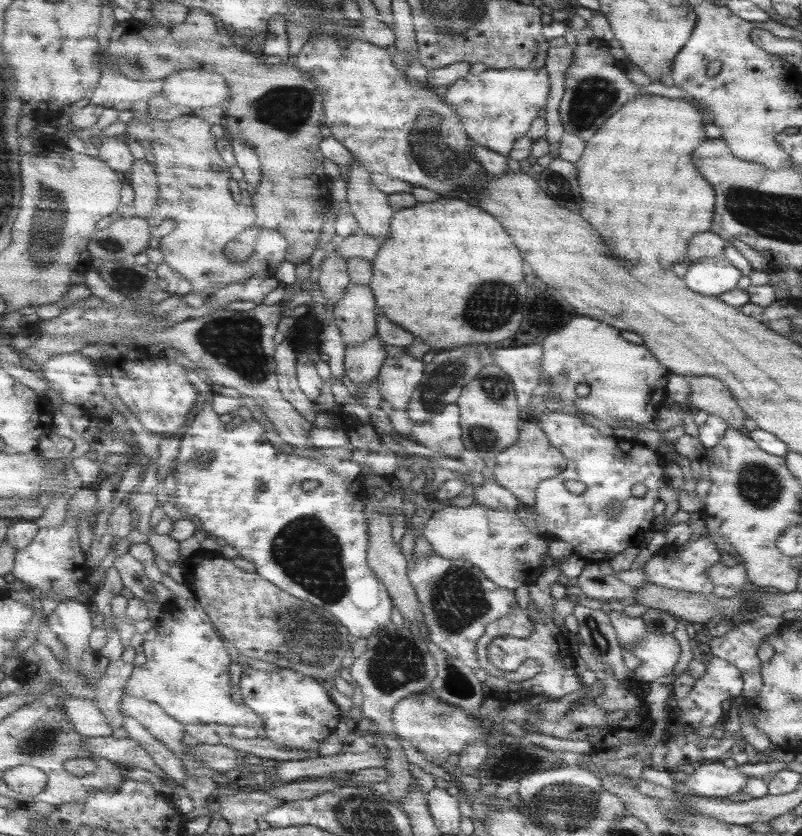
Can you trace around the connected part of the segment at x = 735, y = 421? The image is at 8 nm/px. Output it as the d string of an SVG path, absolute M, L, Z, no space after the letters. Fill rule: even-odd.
M697 376L691 378L693 394L691 404L693 410L705 410L709 416L725 418L727 426L733 430L743 432L745 426L745 412L739 408L737 400L731 396L731 390L723 380L717 380L713 376Z

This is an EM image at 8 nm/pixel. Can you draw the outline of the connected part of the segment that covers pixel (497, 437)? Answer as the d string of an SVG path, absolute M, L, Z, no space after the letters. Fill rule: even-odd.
M485 366L481 374L463 390L463 396L457 404L461 406L463 440L467 450L479 452L481 456L499 456L519 442L521 426L525 420L521 416L517 388L501 366Z

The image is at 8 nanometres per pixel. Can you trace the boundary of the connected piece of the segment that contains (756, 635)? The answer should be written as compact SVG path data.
M757 616L757 620L749 622L749 624L741 624L741 626L733 626L725 636L721 638L715 638L711 642L711 654L713 658L719 658L719 660L727 660L727 664L735 666L739 670L739 674L743 674L743 692L741 696L743 698L755 698L763 686L761 682L761 664L759 664L759 648L765 640L767 634L771 632L777 632L781 628L781 624L785 622L785 616L779 616L779 618L773 618L773 616Z

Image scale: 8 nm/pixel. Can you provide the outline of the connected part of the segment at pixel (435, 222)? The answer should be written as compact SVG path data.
M439 200L433 204L417 204L413 208L405 208L399 210L395 214L393 226L391 226L391 240L387 240L373 266L375 266L375 276L371 280L371 288L377 296L377 304L379 304L379 314L387 316L389 320L395 320L395 324L399 324L401 328L407 328L409 332L413 332L417 338L421 338L423 342L437 346L437 348L461 348L461 346L469 346L469 344L489 344L489 342L501 342L511 338L523 320L523 304L527 302L527 282L525 282L525 272L523 272L523 256L519 252L519 248L513 244L511 236L507 234L507 230L499 224L497 218L493 218L491 214L487 214L485 210L471 206L463 200Z

